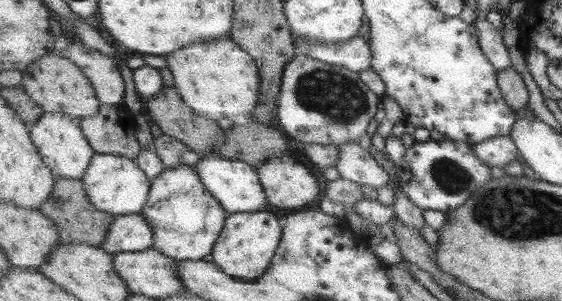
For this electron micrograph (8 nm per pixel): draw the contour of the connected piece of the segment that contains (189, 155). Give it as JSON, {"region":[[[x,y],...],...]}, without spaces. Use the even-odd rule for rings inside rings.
{"region":[[[163,134],[161,137],[154,139],[152,148],[161,157],[161,161],[166,168],[178,168],[181,165],[196,166],[201,160],[201,155],[193,151],[182,141]]]}

